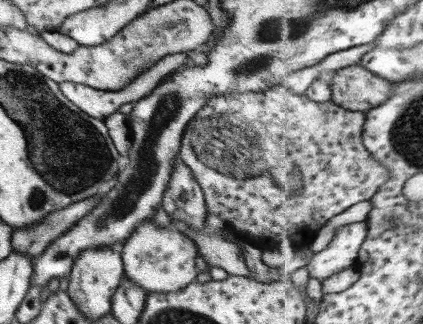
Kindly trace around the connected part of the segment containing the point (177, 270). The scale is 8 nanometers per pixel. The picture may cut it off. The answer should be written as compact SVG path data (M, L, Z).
M144 219L125 238L121 262L124 276L148 293L175 293L195 280L198 250L191 237L167 226L161 228L152 219Z

